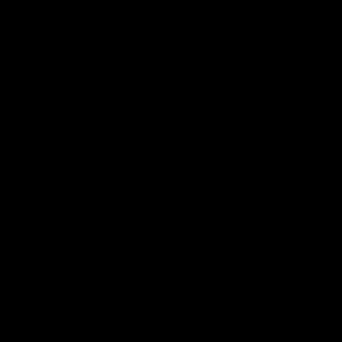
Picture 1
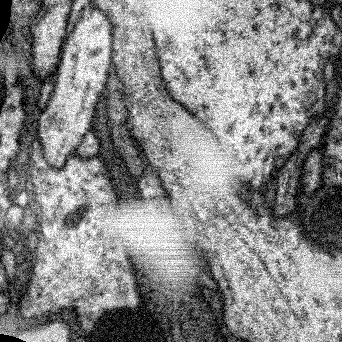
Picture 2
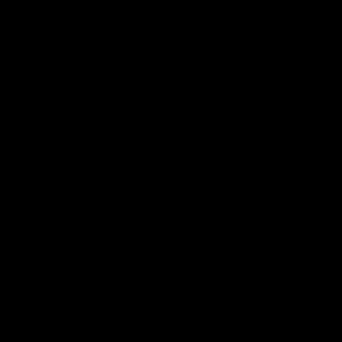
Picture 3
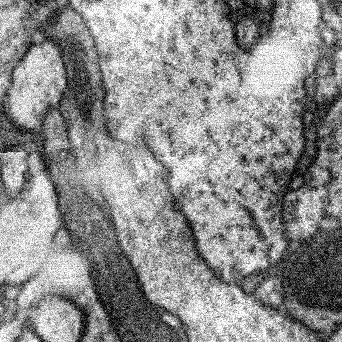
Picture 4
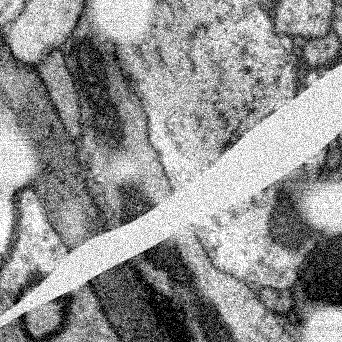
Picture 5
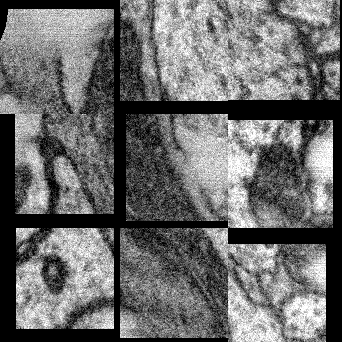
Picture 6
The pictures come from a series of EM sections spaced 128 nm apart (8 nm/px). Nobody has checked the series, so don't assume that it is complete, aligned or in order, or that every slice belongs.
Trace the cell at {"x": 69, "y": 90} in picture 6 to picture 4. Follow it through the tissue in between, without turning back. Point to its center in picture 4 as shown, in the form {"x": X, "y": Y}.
{"x": 56, "y": 135}

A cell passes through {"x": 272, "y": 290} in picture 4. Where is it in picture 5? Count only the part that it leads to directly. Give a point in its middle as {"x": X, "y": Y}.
{"x": 280, "y": 301}

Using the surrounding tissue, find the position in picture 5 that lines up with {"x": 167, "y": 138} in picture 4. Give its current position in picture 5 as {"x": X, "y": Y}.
{"x": 152, "y": 91}

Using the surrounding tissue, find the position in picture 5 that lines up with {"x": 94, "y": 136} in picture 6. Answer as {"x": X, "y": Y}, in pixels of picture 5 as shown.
{"x": 64, "y": 161}

